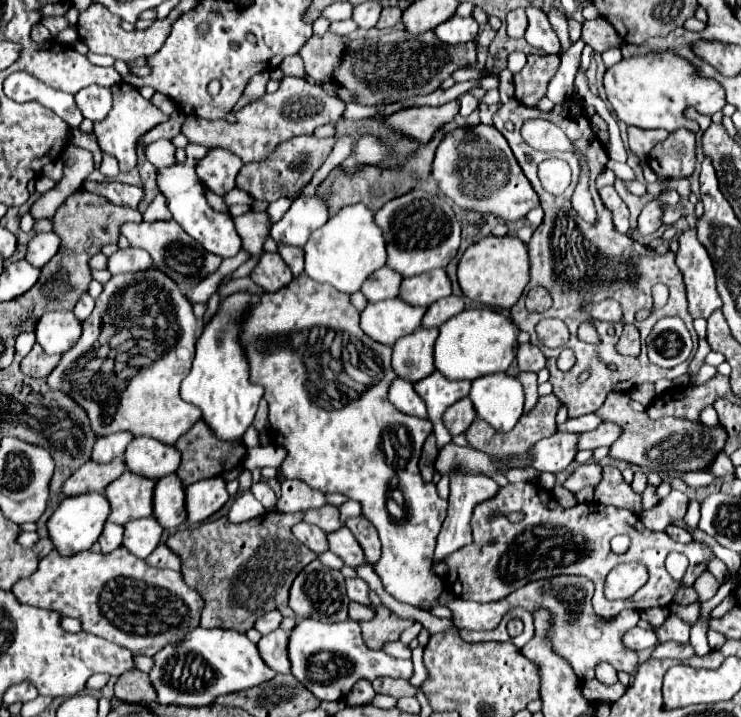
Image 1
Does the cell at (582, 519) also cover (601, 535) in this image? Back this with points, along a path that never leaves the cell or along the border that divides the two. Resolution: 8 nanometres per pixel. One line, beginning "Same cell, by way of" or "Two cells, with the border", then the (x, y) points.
Same cell, by way of (591, 530)

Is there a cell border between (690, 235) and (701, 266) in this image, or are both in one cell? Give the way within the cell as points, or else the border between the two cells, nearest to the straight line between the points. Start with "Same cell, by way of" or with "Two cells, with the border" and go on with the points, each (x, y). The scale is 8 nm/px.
Same cell, by way of (698, 251)

